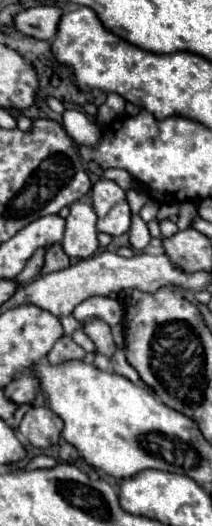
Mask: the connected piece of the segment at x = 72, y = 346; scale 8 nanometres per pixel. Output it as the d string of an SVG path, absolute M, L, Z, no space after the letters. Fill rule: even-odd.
M64 335L56 341L56 345L52 347L52 351L48 353L48 361L52 365L60 365L60 363L66 363L66 361L74 361L74 359L84 359L86 351L74 343L72 337Z

